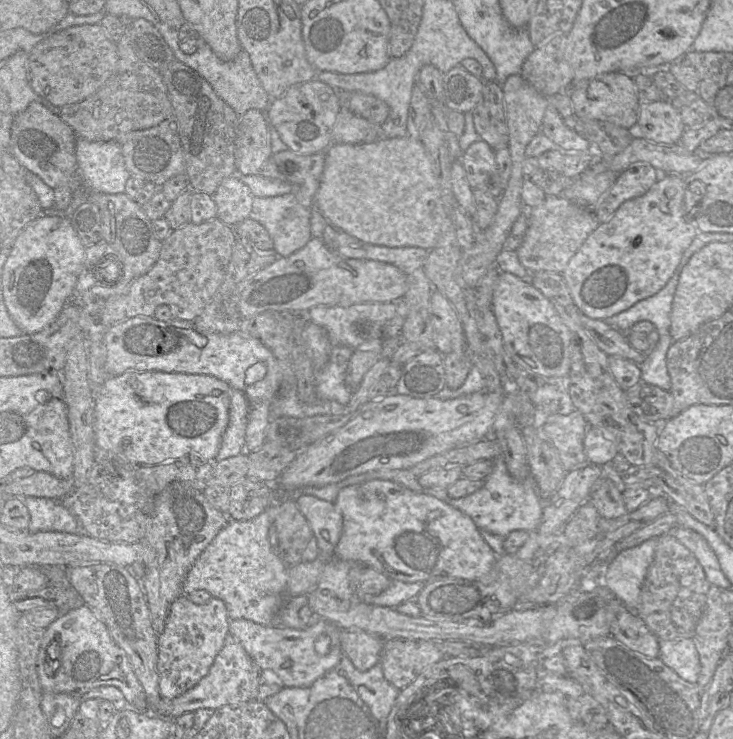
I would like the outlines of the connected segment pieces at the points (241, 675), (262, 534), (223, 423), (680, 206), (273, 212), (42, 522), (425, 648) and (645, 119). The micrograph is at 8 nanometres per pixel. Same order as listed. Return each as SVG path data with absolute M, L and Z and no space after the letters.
M229 632L208 673L191 689L170 701L162 697L148 696L146 712L161 718L175 719L198 709L215 710L223 706L236 705L257 700L261 670L247 654L239 640Z
M273 503L264 512L250 520L228 520L226 526L214 537L189 570L183 582L183 595L194 590L207 591L212 597L224 603L229 620L247 619L264 626L301 629L277 619L284 606L284 600L291 597L286 597L289 566L285 564L269 541L269 529L276 514L277 504Z
M130 371L111 376L94 397L96 449L115 457L114 461L132 465L154 466L166 461L178 461L189 453L199 454L207 462L215 463L229 422L231 390L229 384L209 375Z
M662 173L647 193L622 203L608 222L600 223L587 237L561 274L582 314L591 319L609 319L638 301L653 296L667 284L698 233L696 226L687 218L685 188L683 175Z
M295 194L255 197L249 218L259 222L273 241L273 250L279 257L287 257L303 248L311 239L310 208L302 205Z
M27 496L23 501L30 514L29 531L58 531L71 534L82 531L78 519L60 501L34 496Z
M405 638L384 642L380 664L385 679L400 690L408 686L427 667L446 657L439 649L439 642Z
M662 100L640 104L637 133L642 138L657 144L680 144L685 129L680 111L671 104Z

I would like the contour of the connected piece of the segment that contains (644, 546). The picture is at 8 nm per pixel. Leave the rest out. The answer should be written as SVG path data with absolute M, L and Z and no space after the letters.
M657 538L646 540L638 546L622 550L607 562L601 584L606 586L630 613L638 615L641 587L653 561L657 543Z

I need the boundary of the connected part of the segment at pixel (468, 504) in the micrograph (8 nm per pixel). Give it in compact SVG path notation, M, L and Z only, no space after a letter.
M502 455L492 460L490 474L484 480L484 485L476 492L461 498L450 498L445 488L424 488L410 469L373 470L355 475L341 481L341 488L360 484L372 479L387 479L401 484L413 492L434 496L468 515L480 530L505 538L515 530L536 530L541 522L544 501L539 496L535 479L529 475L524 480L513 478L506 467Z

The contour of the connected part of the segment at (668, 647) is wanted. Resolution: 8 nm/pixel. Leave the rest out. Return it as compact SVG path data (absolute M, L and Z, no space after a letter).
M677 638L659 641L659 659L681 678L697 683L701 665L699 654L692 639Z

